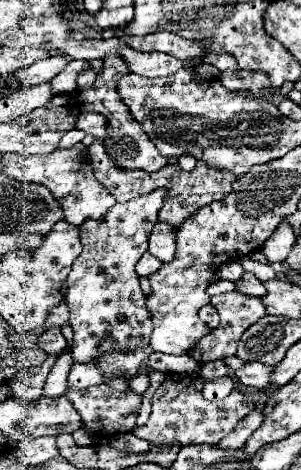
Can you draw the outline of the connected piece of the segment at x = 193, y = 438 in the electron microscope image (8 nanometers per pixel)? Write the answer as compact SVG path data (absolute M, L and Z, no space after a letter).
M170 374L152 398L152 414L146 426L136 428L134 436L144 438L152 444L218 444L226 434L230 434L236 424L252 412L252 402L242 392L230 392L220 402L210 402L202 396L204 380L200 376Z

